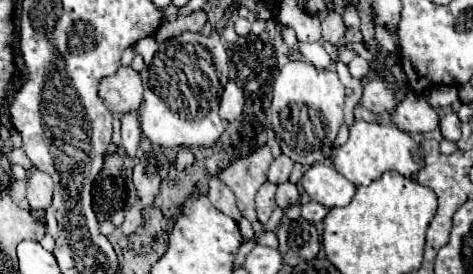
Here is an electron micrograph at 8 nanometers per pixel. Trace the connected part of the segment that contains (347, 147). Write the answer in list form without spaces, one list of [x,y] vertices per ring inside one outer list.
[[[355,121],[349,129],[347,143],[341,145],[333,155],[333,167],[355,187],[361,187],[379,179],[387,169],[397,171],[403,177],[413,177],[421,167],[421,151],[415,139],[409,133],[399,131],[395,125]]]

